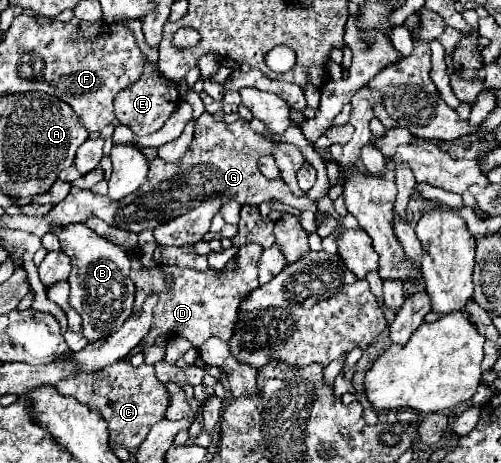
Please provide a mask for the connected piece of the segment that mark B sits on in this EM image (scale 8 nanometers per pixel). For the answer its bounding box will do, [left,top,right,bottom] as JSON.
[51,223,135,343]

